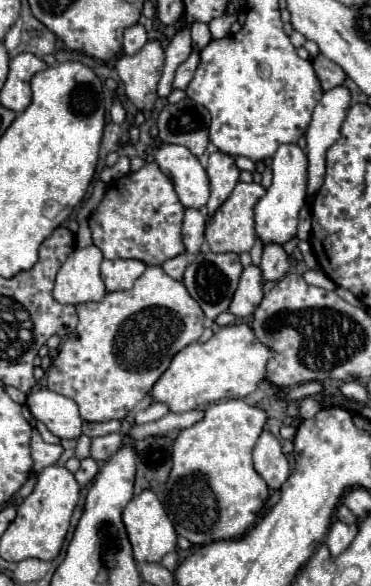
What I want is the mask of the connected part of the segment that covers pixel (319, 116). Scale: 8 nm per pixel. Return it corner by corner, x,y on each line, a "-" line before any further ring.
340,85
340,87
334,87
334,89
326,91
322,95
322,99
318,101
314,113
312,113
312,121
310,121
310,127
306,131
306,157
308,157
308,183
306,183
306,193
308,199
315,197
318,189
322,187
324,173
326,173
326,151
340,137
340,127
342,127
342,121
346,119
346,111
350,107
348,103
350,103
350,91
344,85

